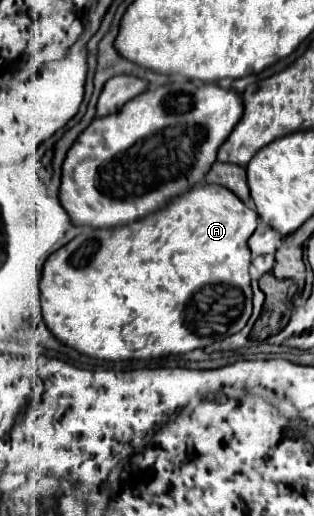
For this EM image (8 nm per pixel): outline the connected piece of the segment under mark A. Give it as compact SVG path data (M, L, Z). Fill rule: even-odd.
M203 184L203 186L193 186L187 194L181 194L169 202L167 208L159 210L157 214L145 216L139 222L119 226L115 230L95 230L95 228L85 228L83 234L73 238L69 244L53 252L43 268L43 278L41 278L41 302L43 302L43 320L51 334L61 340L63 344L75 348L81 354L101 358L101 360L150 360L158 359L159 356L169 356L169 354L185 354L197 348L207 348L215 342L225 340L227 336L237 334L249 320L251 316L251 278L249 278L249 264L251 264L251 250L247 240L253 236L255 226L257 226L257 212L247 208L231 190L215 184Z

